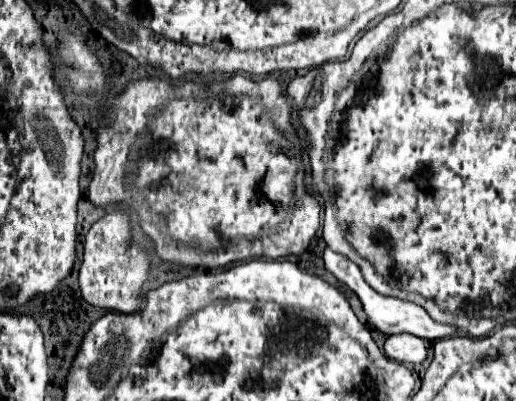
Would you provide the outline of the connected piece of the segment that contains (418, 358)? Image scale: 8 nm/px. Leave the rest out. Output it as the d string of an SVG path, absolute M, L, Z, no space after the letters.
M395 334L385 340L385 354L401 364L421 364L427 358L427 344L411 334Z

